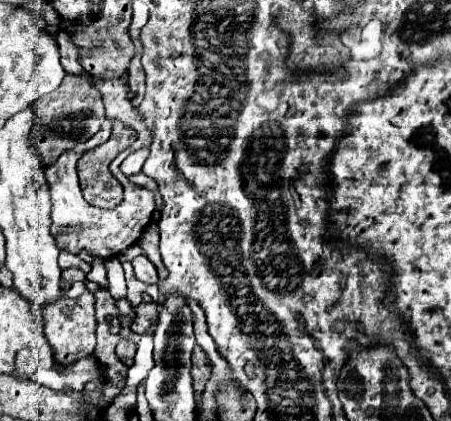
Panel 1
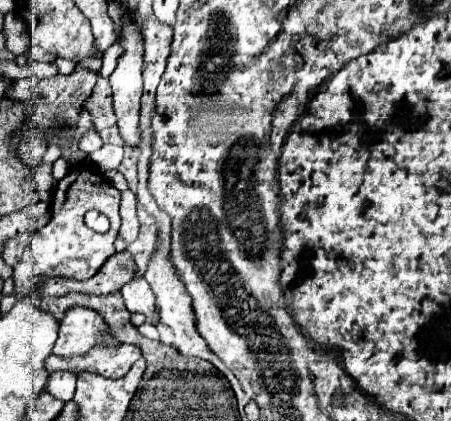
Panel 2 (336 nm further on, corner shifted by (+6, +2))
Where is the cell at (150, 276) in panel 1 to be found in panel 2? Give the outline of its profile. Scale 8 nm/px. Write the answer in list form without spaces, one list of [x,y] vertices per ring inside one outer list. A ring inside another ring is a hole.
[[[138,276],[130,284],[126,284],[126,288],[122,288],[122,296],[124,296],[124,304],[126,304],[128,312],[140,312],[146,318],[152,318],[152,314],[154,314],[154,292],[142,276]]]

